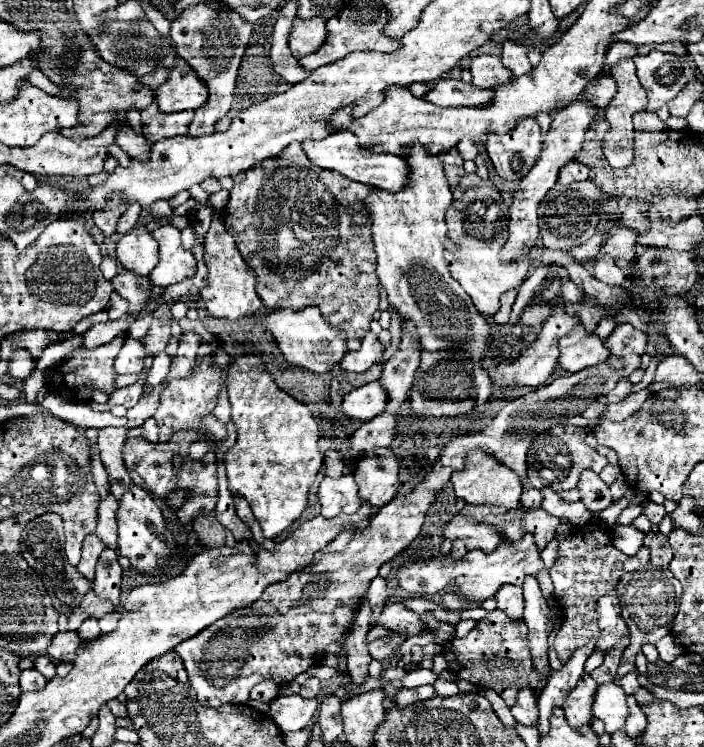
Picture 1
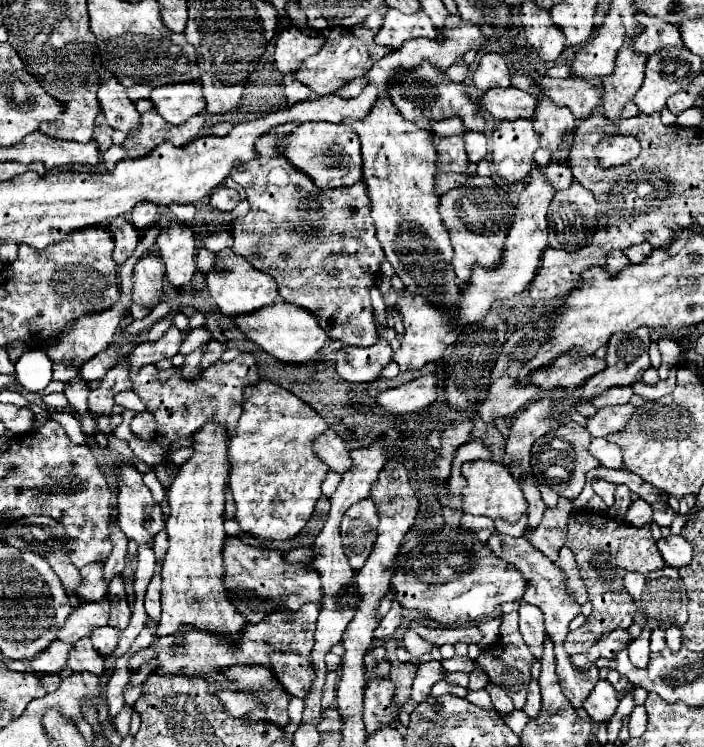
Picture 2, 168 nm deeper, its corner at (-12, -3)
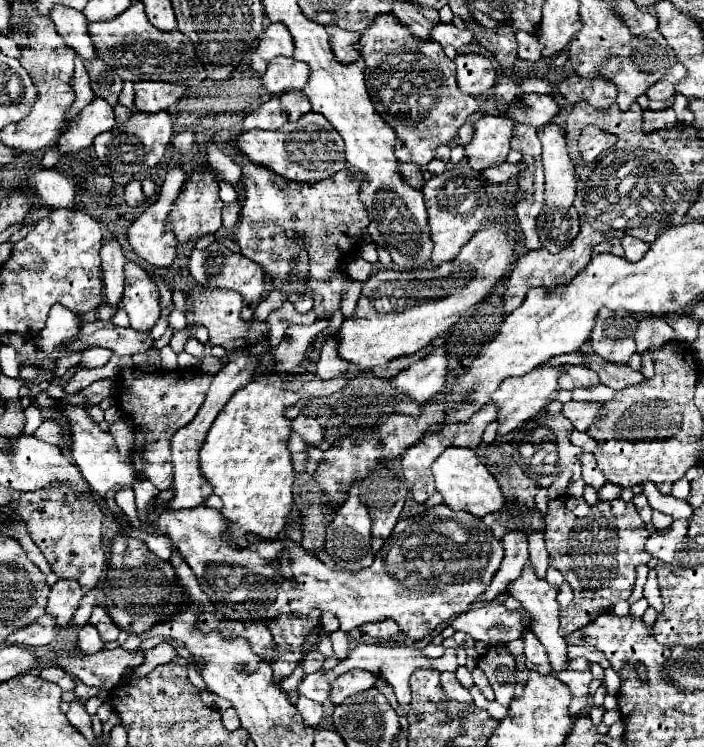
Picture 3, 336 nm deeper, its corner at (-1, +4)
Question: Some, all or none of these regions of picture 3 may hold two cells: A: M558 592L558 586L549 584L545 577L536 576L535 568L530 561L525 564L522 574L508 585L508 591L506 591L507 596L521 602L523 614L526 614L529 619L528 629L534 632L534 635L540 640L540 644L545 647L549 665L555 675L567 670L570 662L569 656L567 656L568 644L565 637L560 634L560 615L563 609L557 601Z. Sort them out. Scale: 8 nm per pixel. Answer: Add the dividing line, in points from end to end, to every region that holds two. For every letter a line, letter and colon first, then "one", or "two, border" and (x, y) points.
A: one

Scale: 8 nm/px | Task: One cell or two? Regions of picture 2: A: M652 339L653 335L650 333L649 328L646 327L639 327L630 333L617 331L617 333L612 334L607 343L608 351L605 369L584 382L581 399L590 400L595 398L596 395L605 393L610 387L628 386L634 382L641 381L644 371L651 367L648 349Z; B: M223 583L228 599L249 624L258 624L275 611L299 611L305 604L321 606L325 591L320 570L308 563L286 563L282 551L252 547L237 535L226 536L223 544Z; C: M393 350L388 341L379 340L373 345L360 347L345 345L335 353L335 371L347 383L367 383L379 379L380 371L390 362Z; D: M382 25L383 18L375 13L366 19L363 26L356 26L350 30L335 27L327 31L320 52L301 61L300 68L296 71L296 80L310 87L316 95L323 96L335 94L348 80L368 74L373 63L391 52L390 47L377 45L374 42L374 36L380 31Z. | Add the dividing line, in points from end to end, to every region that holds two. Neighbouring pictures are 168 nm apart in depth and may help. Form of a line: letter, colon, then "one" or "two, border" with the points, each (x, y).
A: one
B: one
C: one
D: one

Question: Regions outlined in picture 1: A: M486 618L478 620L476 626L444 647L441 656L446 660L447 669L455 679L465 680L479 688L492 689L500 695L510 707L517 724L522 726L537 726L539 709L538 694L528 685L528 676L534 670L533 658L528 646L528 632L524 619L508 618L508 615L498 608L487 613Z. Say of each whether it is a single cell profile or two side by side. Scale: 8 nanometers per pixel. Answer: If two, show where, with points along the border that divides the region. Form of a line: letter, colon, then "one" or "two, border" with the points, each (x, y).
A: two, border (529, 687), (524, 687), (517, 693), (511, 708)

